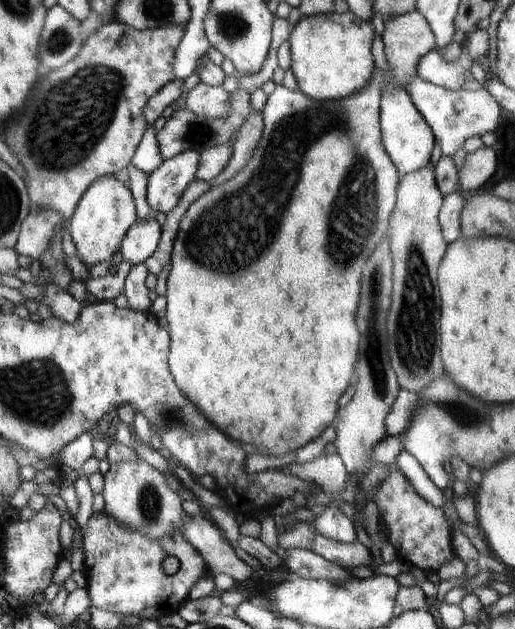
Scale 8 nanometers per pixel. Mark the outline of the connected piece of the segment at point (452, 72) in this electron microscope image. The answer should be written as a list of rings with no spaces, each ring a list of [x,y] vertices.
[[[466,34],[462,42],[462,49],[459,59],[455,63],[447,63],[442,60],[439,52],[434,49],[421,56],[418,60],[416,74],[426,82],[450,88],[451,91],[459,91],[468,87],[464,73],[470,70],[474,60],[468,56],[468,43],[471,34]]]

